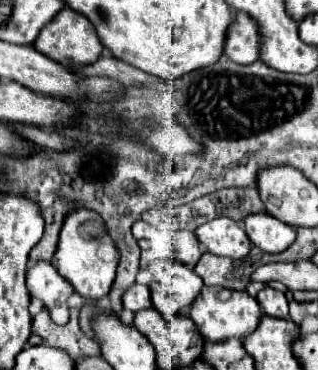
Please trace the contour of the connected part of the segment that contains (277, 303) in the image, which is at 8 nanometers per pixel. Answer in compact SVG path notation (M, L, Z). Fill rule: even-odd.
M265 287L265 289L259 291L257 301L259 301L259 305L261 305L265 315L269 315L269 317L289 317L287 299L285 299L283 293Z

